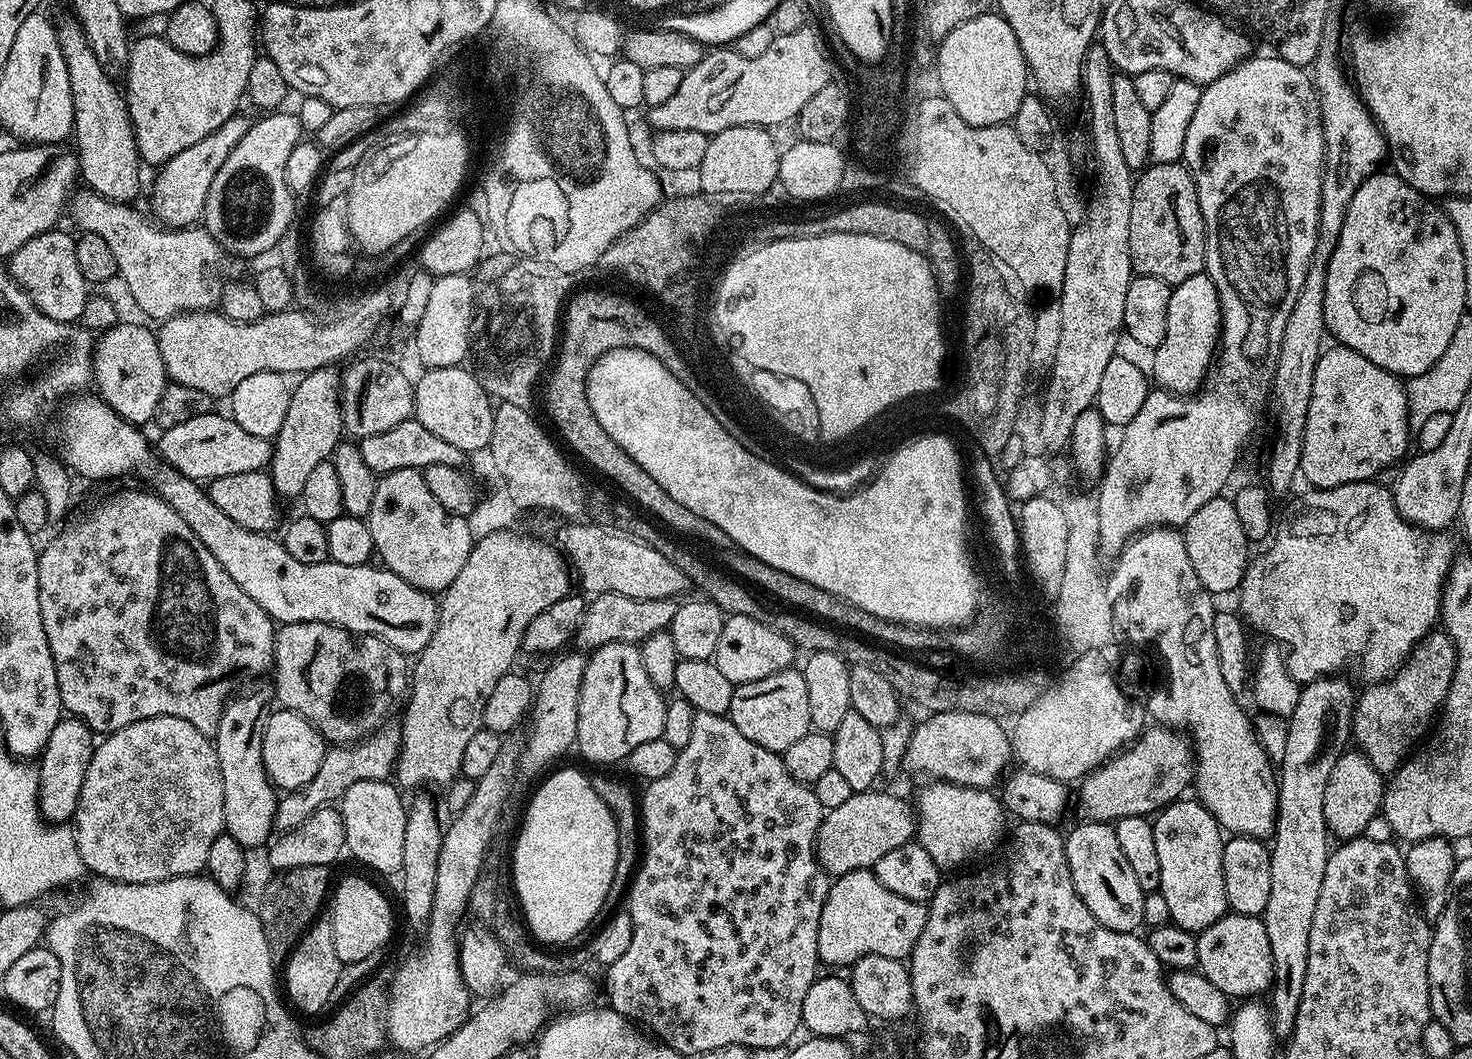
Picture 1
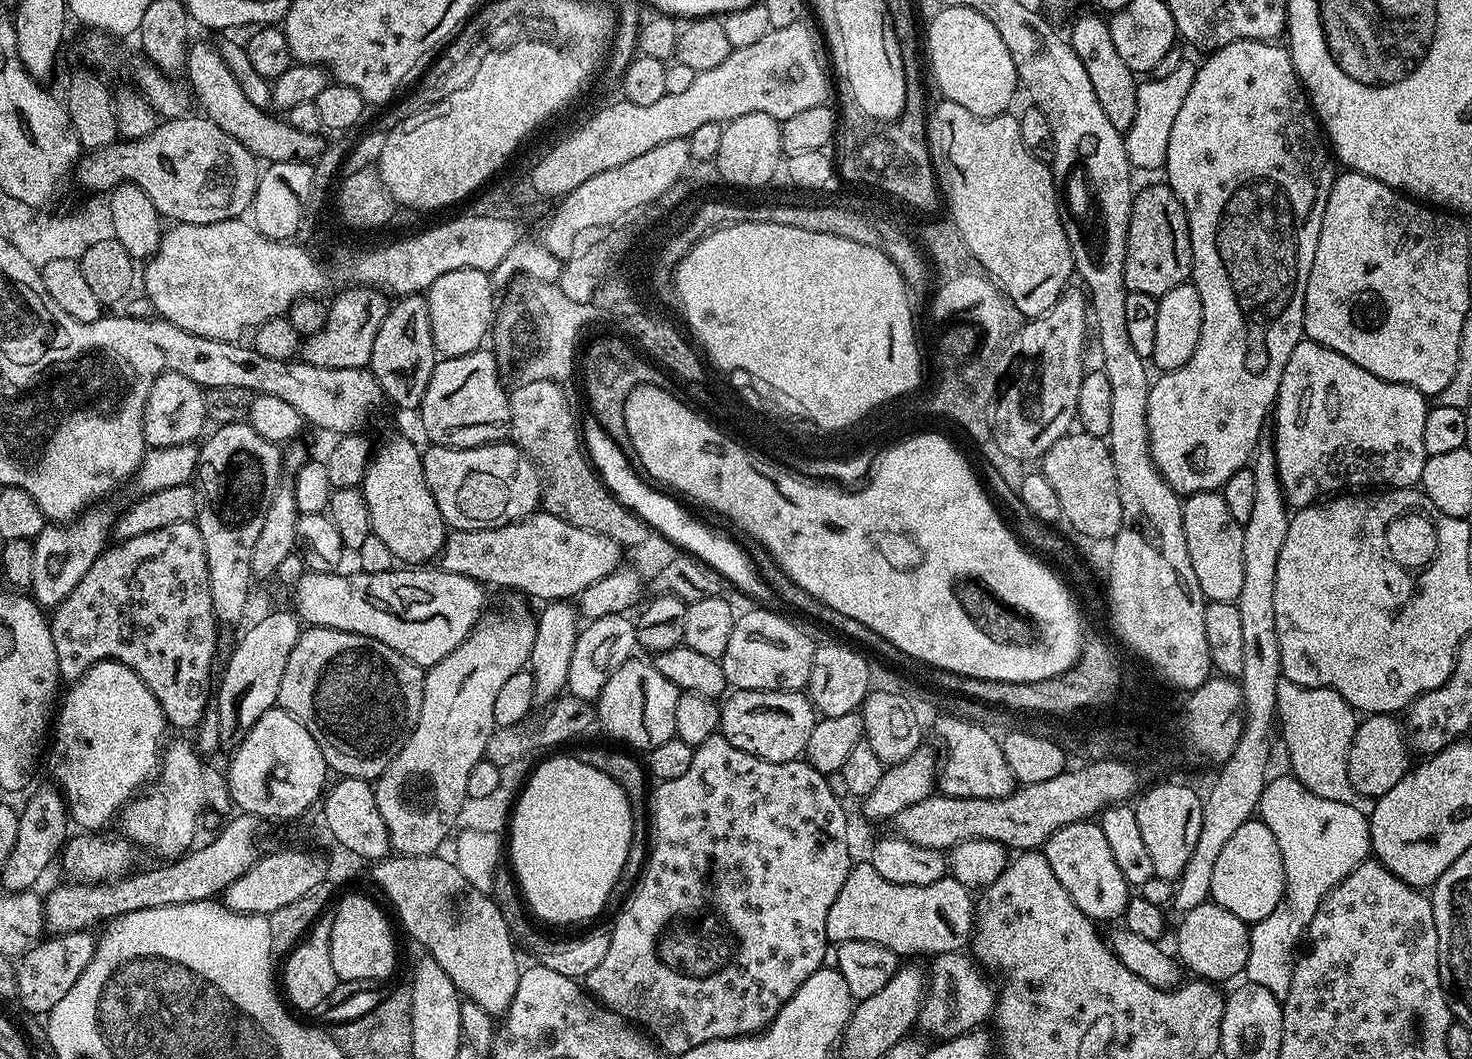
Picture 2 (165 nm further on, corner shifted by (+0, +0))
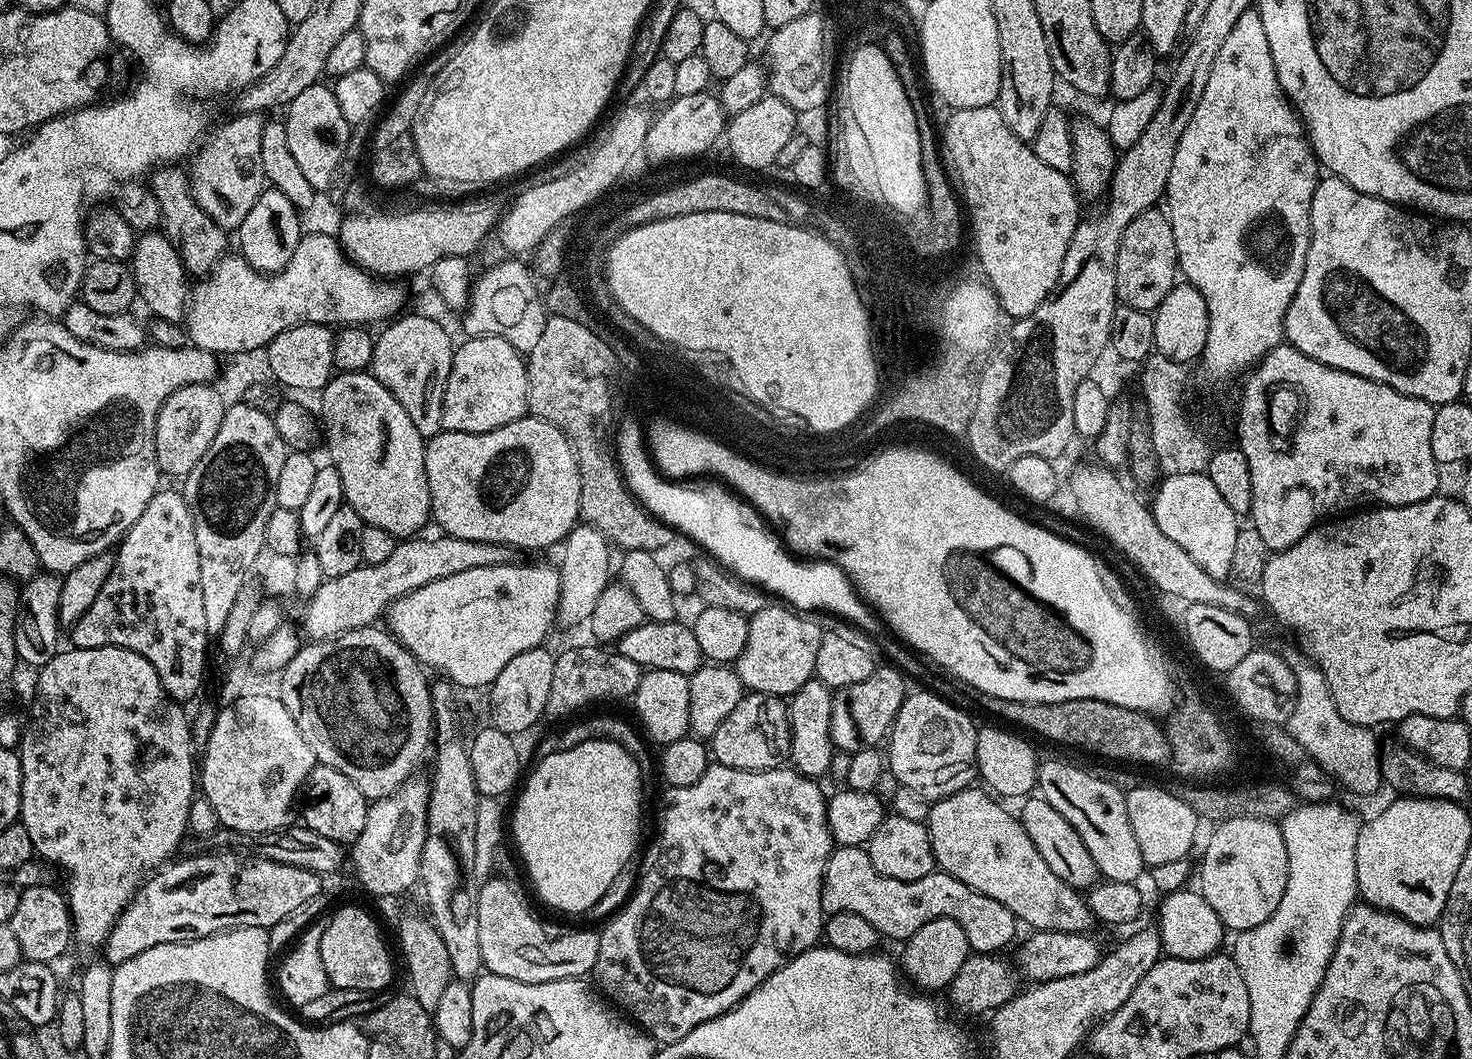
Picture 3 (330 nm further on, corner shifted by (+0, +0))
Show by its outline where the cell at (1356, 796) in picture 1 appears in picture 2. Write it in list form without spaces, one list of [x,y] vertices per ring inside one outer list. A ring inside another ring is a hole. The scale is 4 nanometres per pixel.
[[[1368,714],[1359,721],[1349,748],[1348,772],[1354,790],[1364,796],[1379,798],[1386,795],[1410,771],[1408,752],[1410,745],[1405,729],[1395,715]]]

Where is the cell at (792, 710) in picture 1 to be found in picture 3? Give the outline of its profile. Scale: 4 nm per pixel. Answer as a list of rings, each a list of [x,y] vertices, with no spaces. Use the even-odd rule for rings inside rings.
[[[749,691],[730,710],[726,722],[714,730],[710,738],[710,756],[722,766],[734,766],[738,770],[766,770],[785,763],[792,751],[792,731],[788,721],[788,704],[779,696]]]

